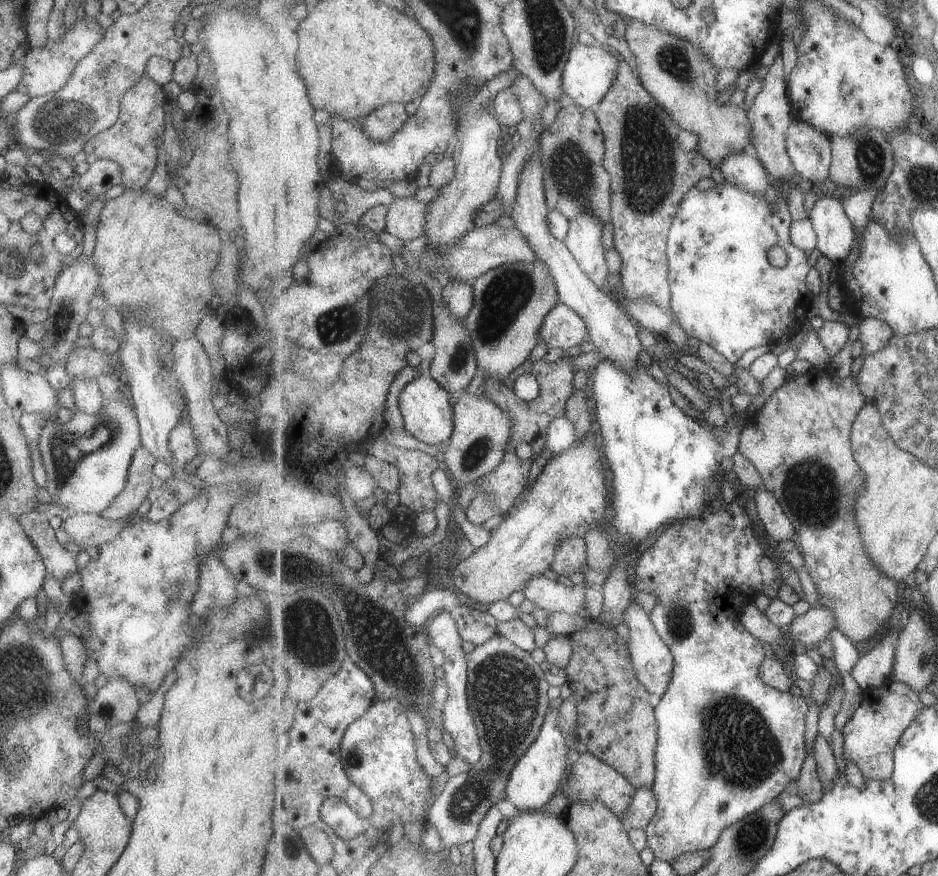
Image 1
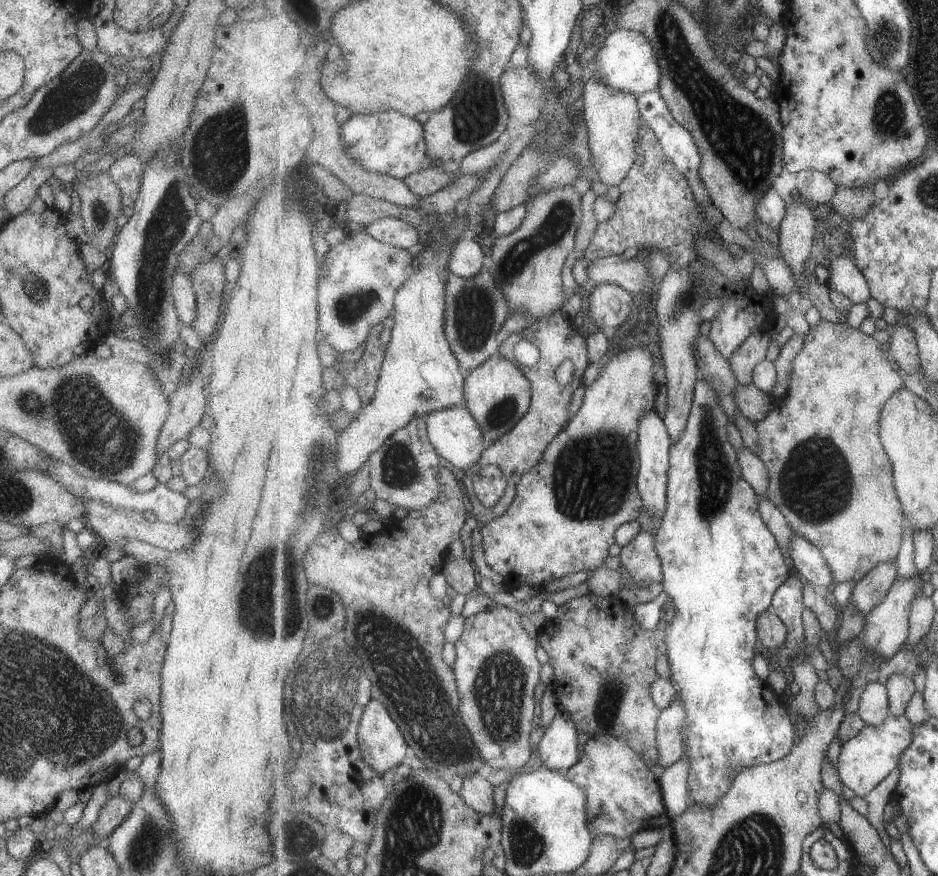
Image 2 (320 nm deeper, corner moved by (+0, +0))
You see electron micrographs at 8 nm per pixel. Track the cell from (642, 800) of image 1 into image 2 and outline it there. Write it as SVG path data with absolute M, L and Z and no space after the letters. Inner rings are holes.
M677 697L675 702L662 710L658 724L658 750L659 750L659 772L662 773L681 760L685 753L683 748L683 734L681 726L687 720L687 710L683 706L681 698Z

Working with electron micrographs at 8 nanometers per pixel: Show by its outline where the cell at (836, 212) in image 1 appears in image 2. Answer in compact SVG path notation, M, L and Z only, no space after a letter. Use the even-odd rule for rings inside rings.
M844 251L830 259L828 284L830 291L845 294L854 304L866 303L872 298L869 282L857 262Z

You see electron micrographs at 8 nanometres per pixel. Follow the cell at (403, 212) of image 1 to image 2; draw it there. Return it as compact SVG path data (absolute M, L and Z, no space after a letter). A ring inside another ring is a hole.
M386 217L364 229L370 236L390 246L414 251L421 236L419 228L396 217Z

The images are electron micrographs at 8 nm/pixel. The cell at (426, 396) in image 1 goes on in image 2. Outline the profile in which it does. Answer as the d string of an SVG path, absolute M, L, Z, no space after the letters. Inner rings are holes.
M451 406L431 412L427 418L427 428L431 443L437 448L439 455L458 469L471 468L487 450L482 429L466 406Z

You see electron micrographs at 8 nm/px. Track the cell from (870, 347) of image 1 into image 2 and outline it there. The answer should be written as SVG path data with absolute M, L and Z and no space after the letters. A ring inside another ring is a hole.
M895 326L889 344L890 356L894 364L909 374L915 374L922 368L919 356L919 344L915 330L907 326Z

